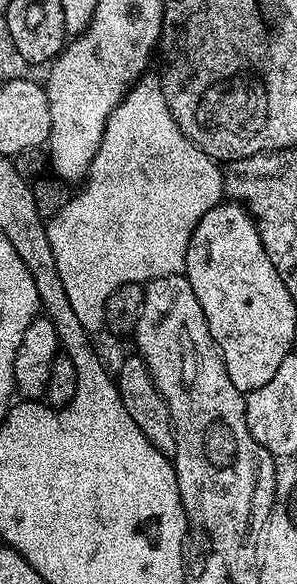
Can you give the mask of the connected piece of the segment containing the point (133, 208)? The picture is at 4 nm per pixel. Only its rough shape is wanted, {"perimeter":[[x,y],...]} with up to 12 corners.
{"perimeter":[[147,72],[58,218],[84,329],[180,274],[223,167]]}

